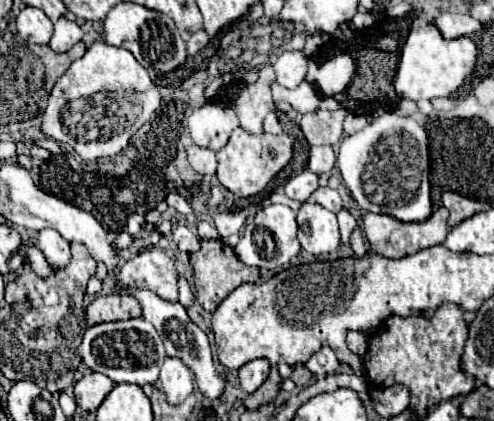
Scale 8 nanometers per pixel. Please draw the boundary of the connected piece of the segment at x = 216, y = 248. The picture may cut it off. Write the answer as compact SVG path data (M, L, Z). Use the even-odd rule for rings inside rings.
M209 239L201 241L201 251L189 255L191 267L193 267L193 291L195 299L201 303L201 307L209 313L213 313L219 303L239 285L243 283L255 283L259 279L259 269L243 265L231 247L221 243L221 239Z

